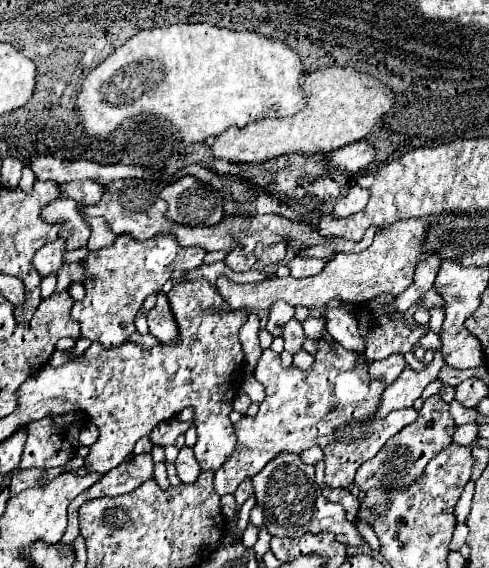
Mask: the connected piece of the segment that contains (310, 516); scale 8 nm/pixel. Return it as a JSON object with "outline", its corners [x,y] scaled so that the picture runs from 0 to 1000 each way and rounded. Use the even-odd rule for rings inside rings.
{"outline":[[[573,796],[573,803],[552,810],[524,838],[515,838],[515,856],[524,887],[540,901],[540,926],[556,944],[605,947],[626,937],[634,940],[679,937],[687,940],[687,951],[699,958],[720,958],[720,961],[740,958],[728,926],[708,915],[703,894],[695,887],[671,884],[658,873],[658,859],[646,852],[642,842],[642,820],[622,817],[613,799]]]}

